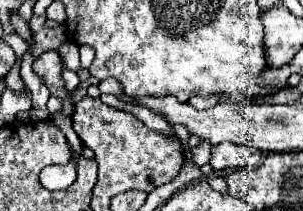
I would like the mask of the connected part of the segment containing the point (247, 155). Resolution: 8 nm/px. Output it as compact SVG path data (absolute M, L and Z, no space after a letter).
M223 142L223 144L211 148L213 170L251 168L251 166L257 166L261 162L261 158L263 158L263 150L257 150L257 148L245 146L245 144Z

